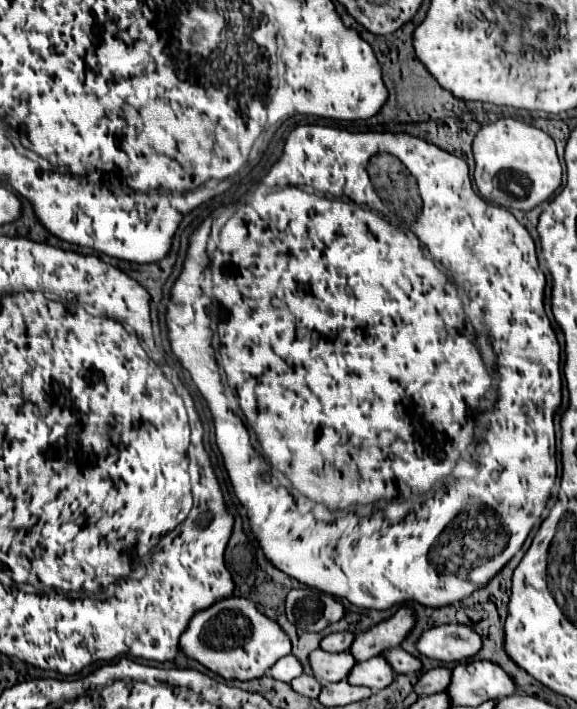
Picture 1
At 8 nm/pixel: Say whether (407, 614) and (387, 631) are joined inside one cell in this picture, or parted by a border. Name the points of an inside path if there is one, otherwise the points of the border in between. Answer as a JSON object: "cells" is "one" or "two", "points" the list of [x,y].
{"cells":"one","points":[[400,627]]}

